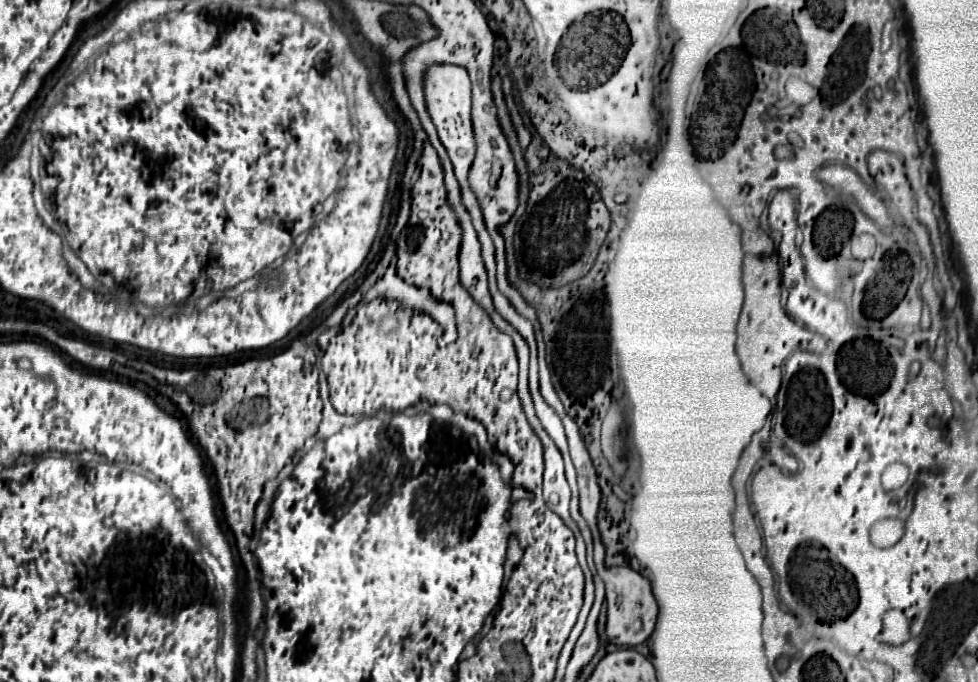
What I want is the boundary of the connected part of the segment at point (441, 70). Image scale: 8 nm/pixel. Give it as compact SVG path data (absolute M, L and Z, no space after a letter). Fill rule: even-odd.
M451 63L429 65L423 75L423 95L425 95L425 103L427 103L427 111L431 115L431 121L437 129L437 135L451 159L451 165L453 165L453 171L455 171L455 177L459 181L459 189L461 189L461 201L471 215L479 243L481 243L481 247L493 247L493 241L489 239L489 233L481 219L479 203L475 201L475 195L471 193L469 183L467 183L467 171L469 171L473 155L475 155L475 141L473 141L473 129L471 129L471 83L469 83L467 71L463 67L457 67Z

